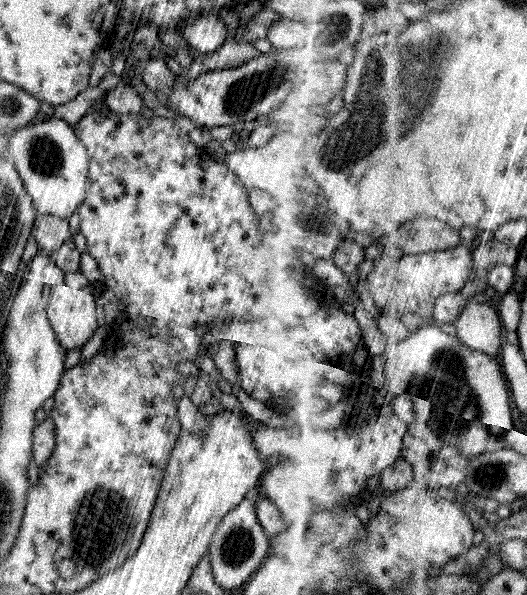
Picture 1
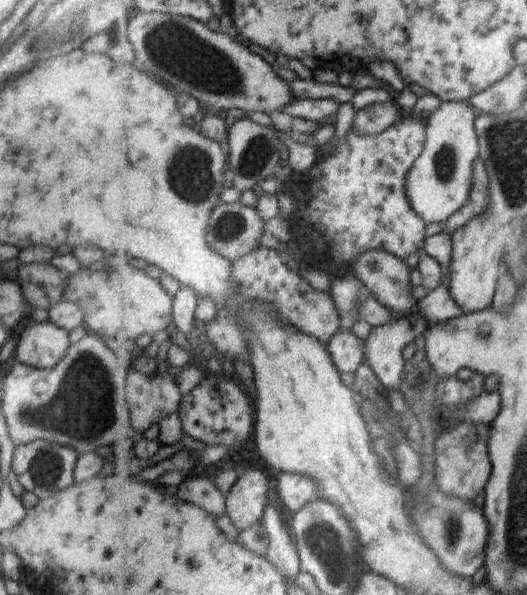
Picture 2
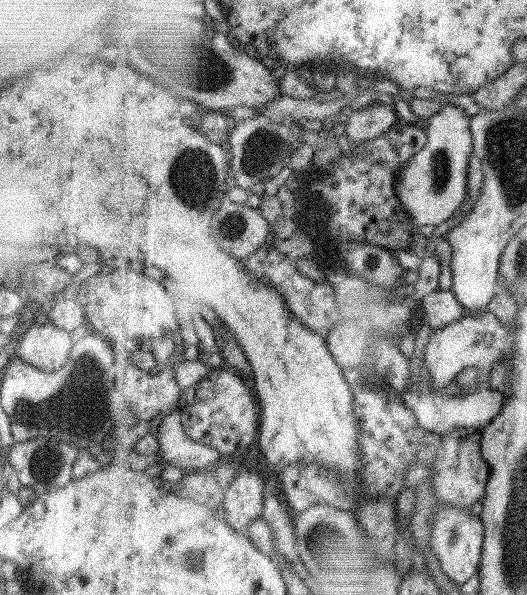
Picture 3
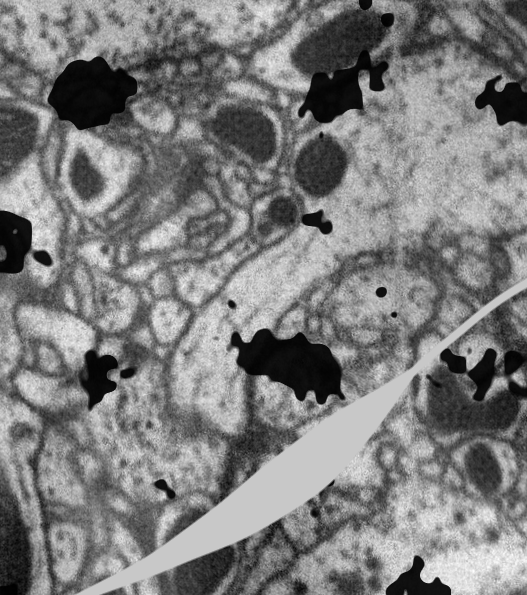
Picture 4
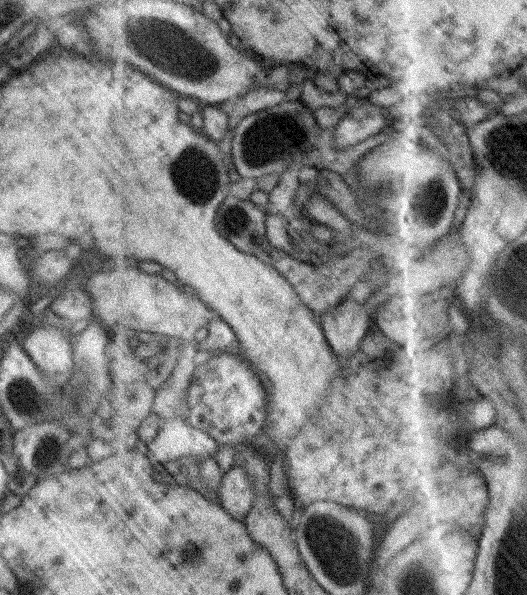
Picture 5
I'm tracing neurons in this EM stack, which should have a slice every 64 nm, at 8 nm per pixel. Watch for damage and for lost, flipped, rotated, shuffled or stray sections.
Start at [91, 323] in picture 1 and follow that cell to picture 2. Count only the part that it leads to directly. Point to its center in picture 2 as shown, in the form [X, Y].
[526, 155]

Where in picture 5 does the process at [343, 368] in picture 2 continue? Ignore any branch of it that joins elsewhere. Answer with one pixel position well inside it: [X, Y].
[343, 326]

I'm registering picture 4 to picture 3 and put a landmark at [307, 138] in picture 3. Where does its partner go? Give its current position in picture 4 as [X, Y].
[209, 121]

